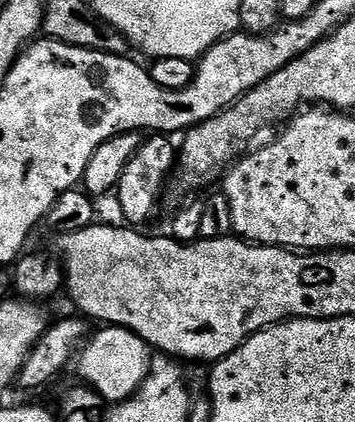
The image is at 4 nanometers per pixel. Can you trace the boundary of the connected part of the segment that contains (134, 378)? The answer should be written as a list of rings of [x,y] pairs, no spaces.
[[[107,325],[98,335],[91,337],[81,347],[78,358],[78,374],[85,385],[91,386],[107,403],[124,402],[142,387],[152,361],[151,347],[138,334],[123,330],[121,326]]]

